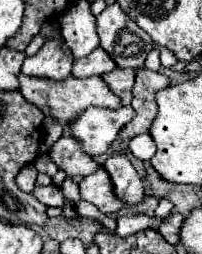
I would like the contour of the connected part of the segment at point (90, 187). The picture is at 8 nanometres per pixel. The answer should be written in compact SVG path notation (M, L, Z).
M99 166L93 174L85 176L79 182L79 194L81 194L83 200L97 206L103 214L111 214L111 212L117 212L117 210L125 208L125 204L113 194L111 178L107 176L103 166Z

